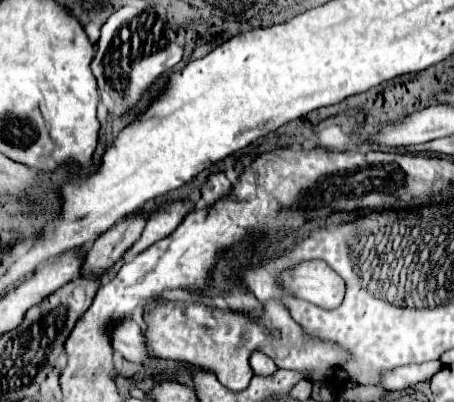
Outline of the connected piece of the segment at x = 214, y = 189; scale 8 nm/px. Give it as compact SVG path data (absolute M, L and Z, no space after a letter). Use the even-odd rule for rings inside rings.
M217 172L207 178L207 184L203 186L203 202L205 206L213 206L221 198L225 198L231 192L231 182L225 178L225 174Z

